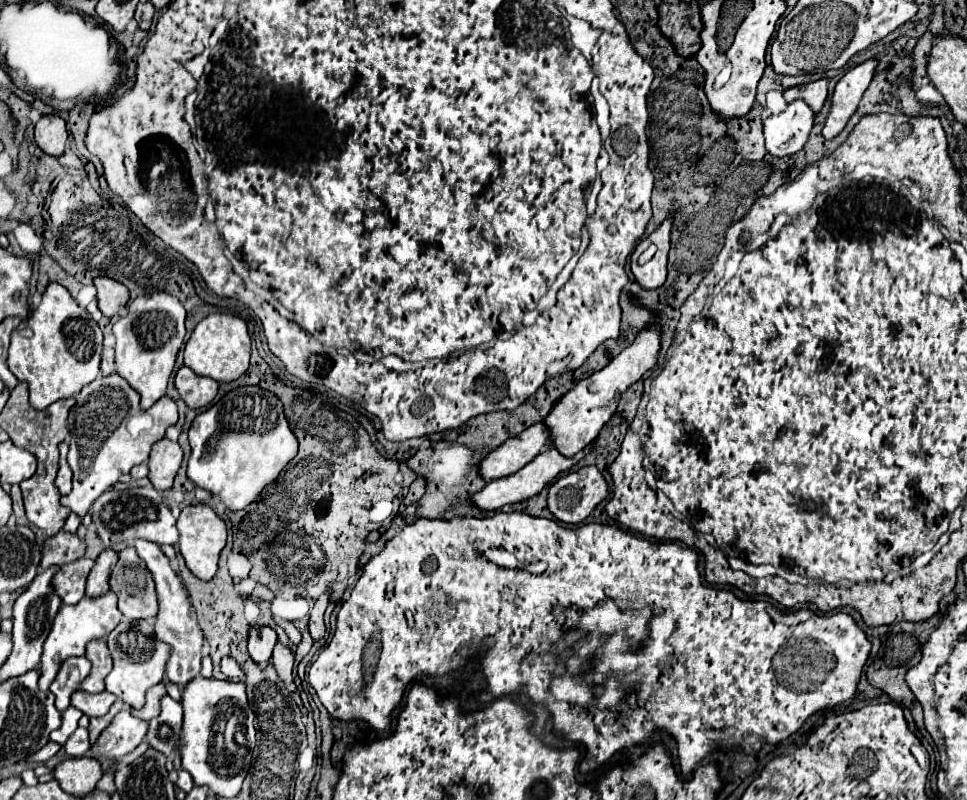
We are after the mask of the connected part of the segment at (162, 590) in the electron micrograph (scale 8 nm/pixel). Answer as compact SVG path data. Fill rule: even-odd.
M137 539L133 543L133 547L137 549L137 555L145 561L147 569L153 573L153 579L155 579L155 585L157 585L159 613L157 613L157 619L155 619L155 635L163 643L167 643L171 647L171 655L167 659L167 671L165 671L165 675L167 675L167 679L171 683L175 683L183 691L185 685L199 675L203 635L199 631L197 621L193 621L189 617L189 601L187 601L187 593L183 589L183 583L181 583L179 575L169 567L169 559L163 555L163 551L159 549L159 545L155 545L151 541Z

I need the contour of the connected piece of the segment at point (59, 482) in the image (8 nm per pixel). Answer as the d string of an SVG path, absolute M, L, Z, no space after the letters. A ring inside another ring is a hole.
M67 443L59 445L59 453L61 453L61 459L59 459L59 473L55 479L55 487L61 495L67 495L71 491L71 469L67 465Z

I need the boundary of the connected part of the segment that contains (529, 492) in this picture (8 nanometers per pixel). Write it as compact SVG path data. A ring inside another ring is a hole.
M589 445L585 451L581 451L579 455L575 457L563 457L555 451L555 447L547 447L543 449L531 463L527 463L523 469L519 469L517 473L513 475L507 475L507 477L501 477L497 481L489 481L481 491L477 491L475 495L471 495L471 503L481 509L481 511L495 511L495 509L501 509L503 505L511 505L511 503L517 503L517 501L523 501L523 499L529 499L533 495L537 495L541 489L545 489L555 477L559 477L561 473L569 471L571 467L575 467L589 451L591 451L593 445Z

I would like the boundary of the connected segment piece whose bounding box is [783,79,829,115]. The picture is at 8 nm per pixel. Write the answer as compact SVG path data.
M819 79L819 81L813 81L813 83L807 83L807 85L801 85L801 87L791 87L783 93L785 101L787 103L793 103L795 99L801 99L805 101L811 111L817 115L827 99L827 79Z

